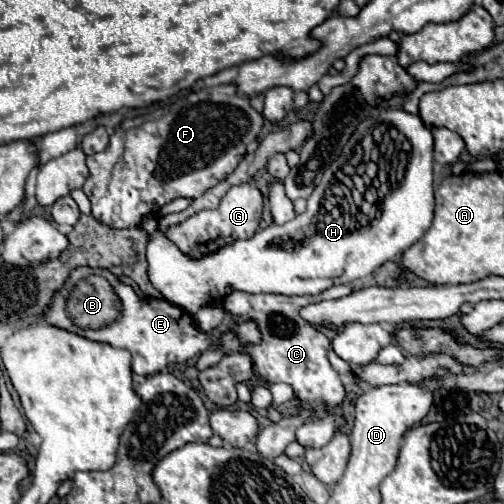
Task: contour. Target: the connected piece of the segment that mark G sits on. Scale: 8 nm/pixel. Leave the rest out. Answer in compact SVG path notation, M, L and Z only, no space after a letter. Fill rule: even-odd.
M239 184L229 188L229 192L221 198L219 206L213 210L201 210L189 220L183 220L181 224L173 224L169 228L167 236L179 246L181 252L193 254L193 256L205 256L215 250L219 250L225 244L233 244L239 238L249 238L259 230L261 214L263 214L263 192L253 184Z

